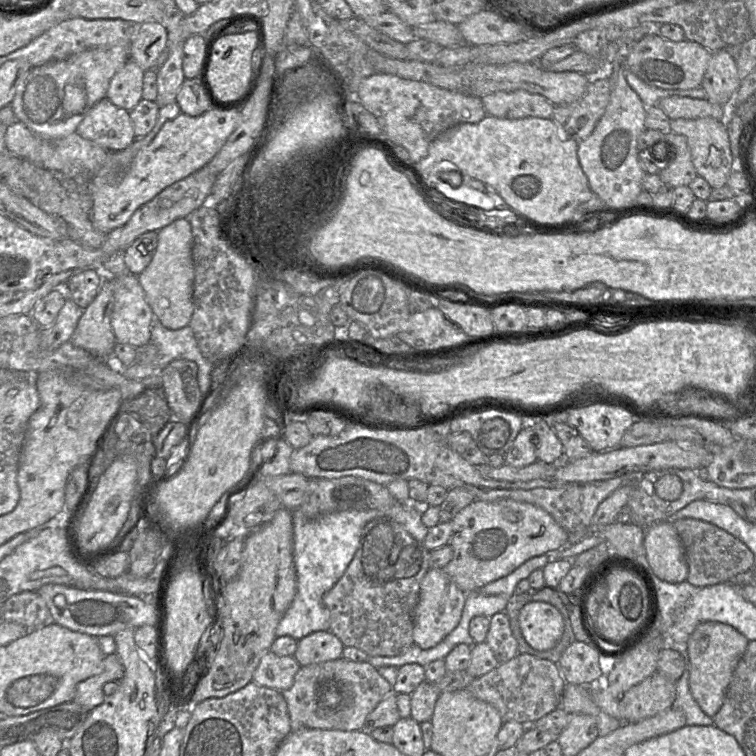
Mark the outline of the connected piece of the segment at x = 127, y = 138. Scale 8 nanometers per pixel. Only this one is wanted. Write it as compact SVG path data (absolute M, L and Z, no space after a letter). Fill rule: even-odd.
M107 97L87 111L76 133L107 152L123 150L135 140L129 111L114 105Z

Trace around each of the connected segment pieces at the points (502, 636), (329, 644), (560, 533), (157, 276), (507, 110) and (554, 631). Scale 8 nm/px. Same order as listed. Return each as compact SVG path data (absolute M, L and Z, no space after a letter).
M505 612L496 613L490 618L490 628L485 642L499 664L506 663L519 654L518 642L512 634Z
M317 631L298 640L293 657L303 667L339 659L343 649L343 643L333 633Z
M512 499L494 502L474 500L452 520L453 534L449 544L453 549L452 560L443 568L457 586L469 593L512 573L527 560L543 554L553 555L568 545L567 532L542 508Z
M180 218L158 231L157 247L149 265L137 276L154 316L170 330L189 325L194 312L193 235L187 218Z
M525 90L496 92L481 98L488 116L503 119L552 118L554 105L545 97Z
M531 601L519 613L519 626L527 643L537 651L554 648L564 632L561 612L552 604Z

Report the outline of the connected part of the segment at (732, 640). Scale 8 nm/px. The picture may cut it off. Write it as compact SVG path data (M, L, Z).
M708 621L699 624L687 641L690 661L689 687L701 710L712 717L721 708L733 671L747 649L749 640L734 627Z

